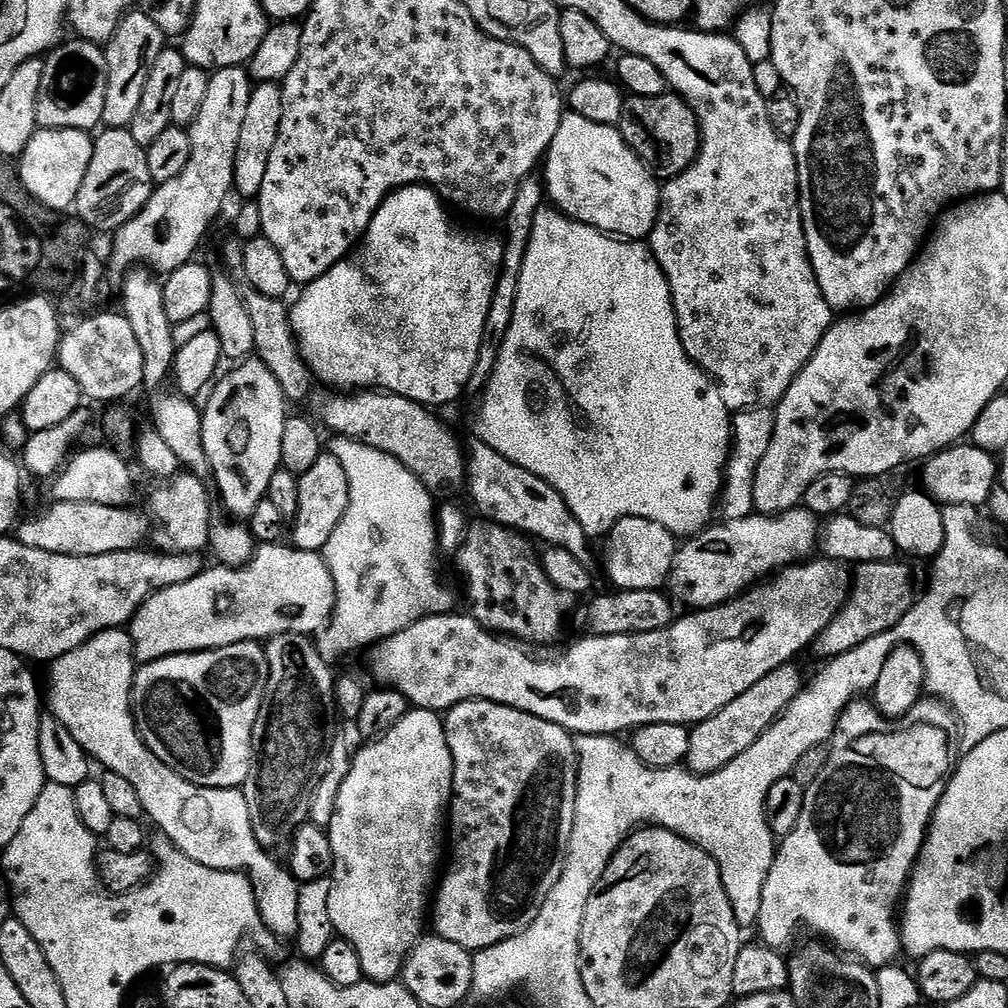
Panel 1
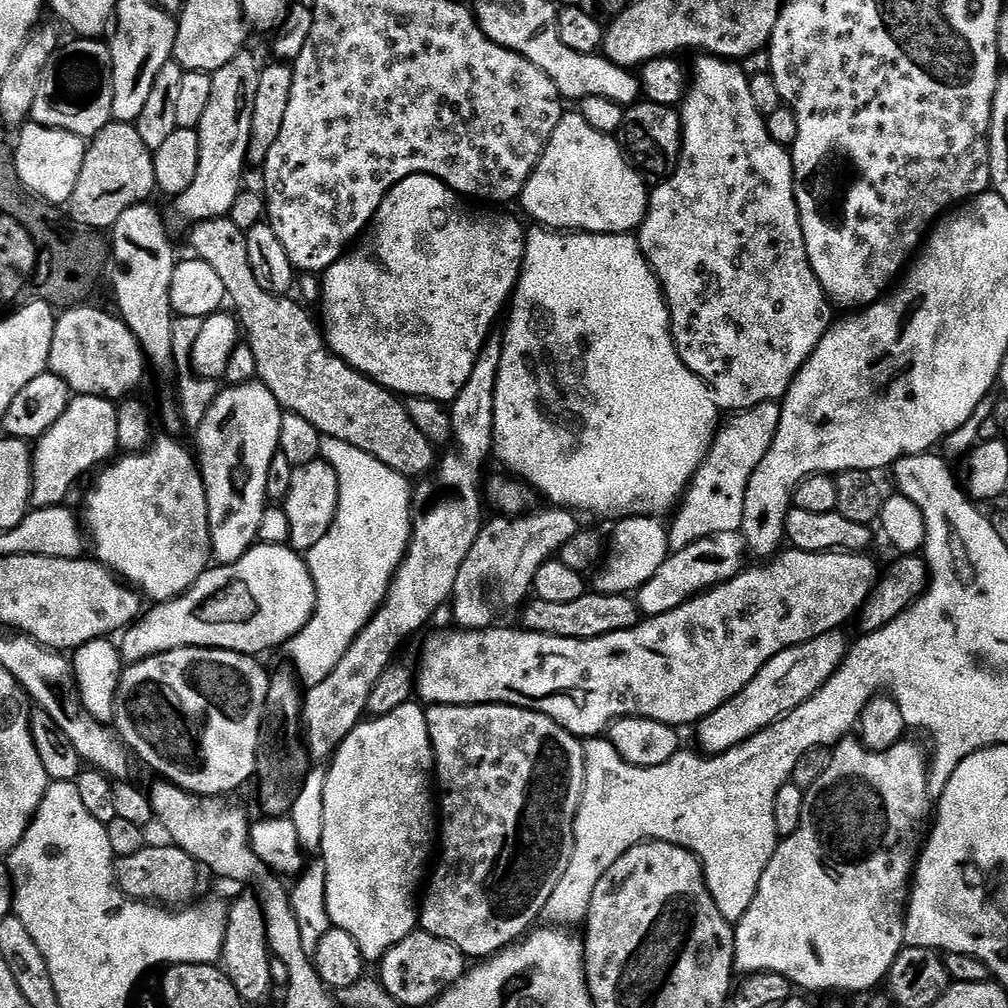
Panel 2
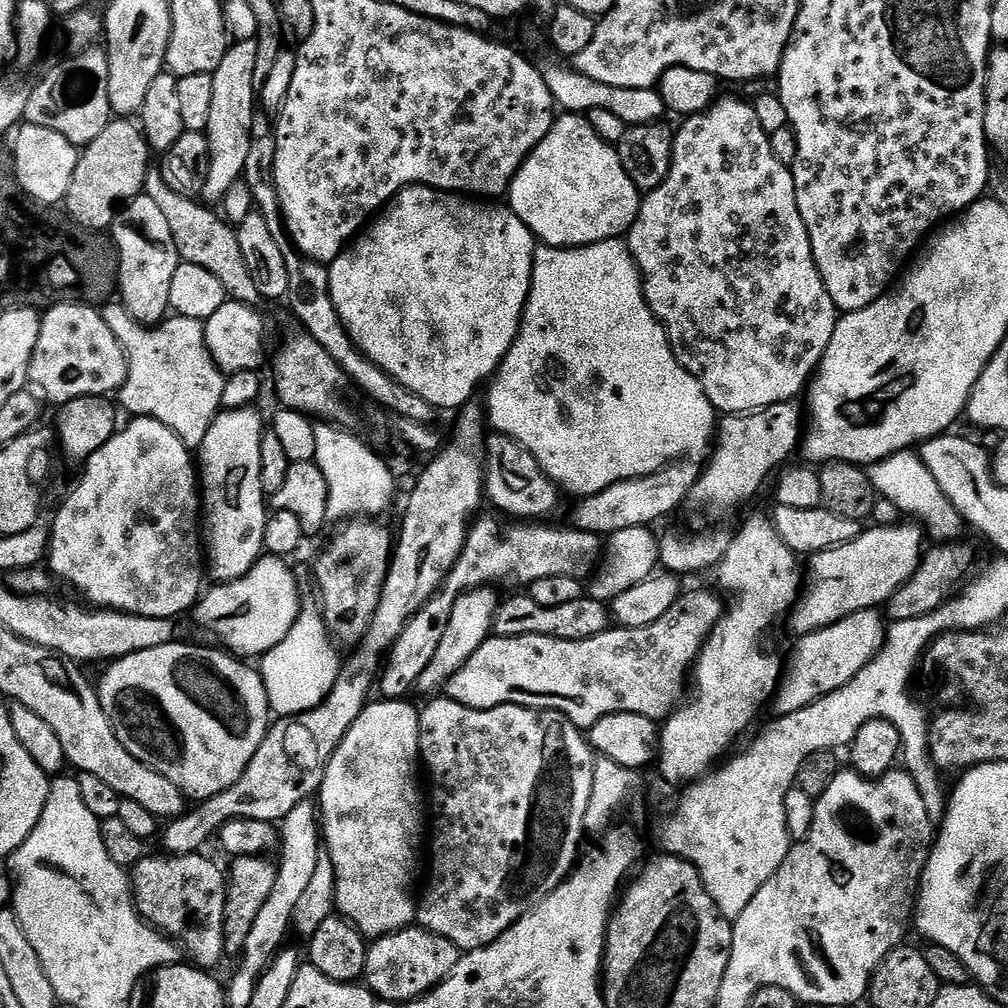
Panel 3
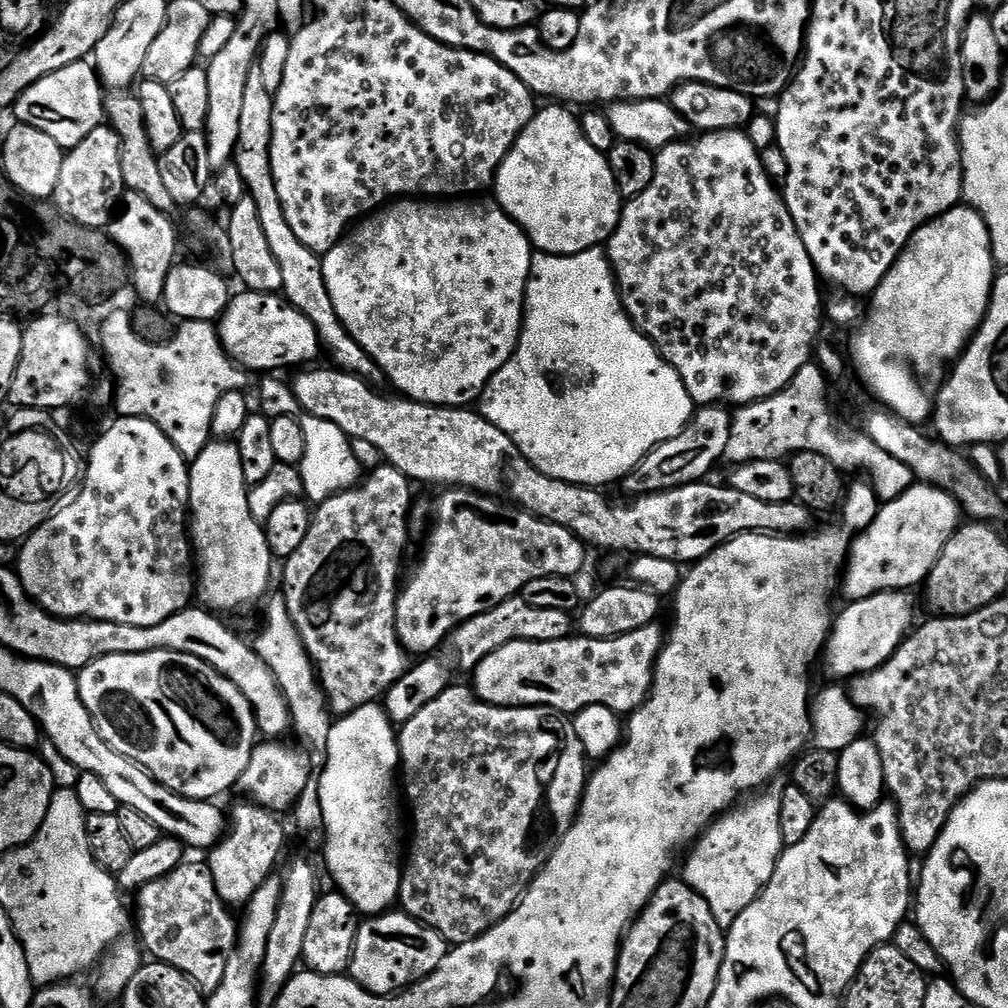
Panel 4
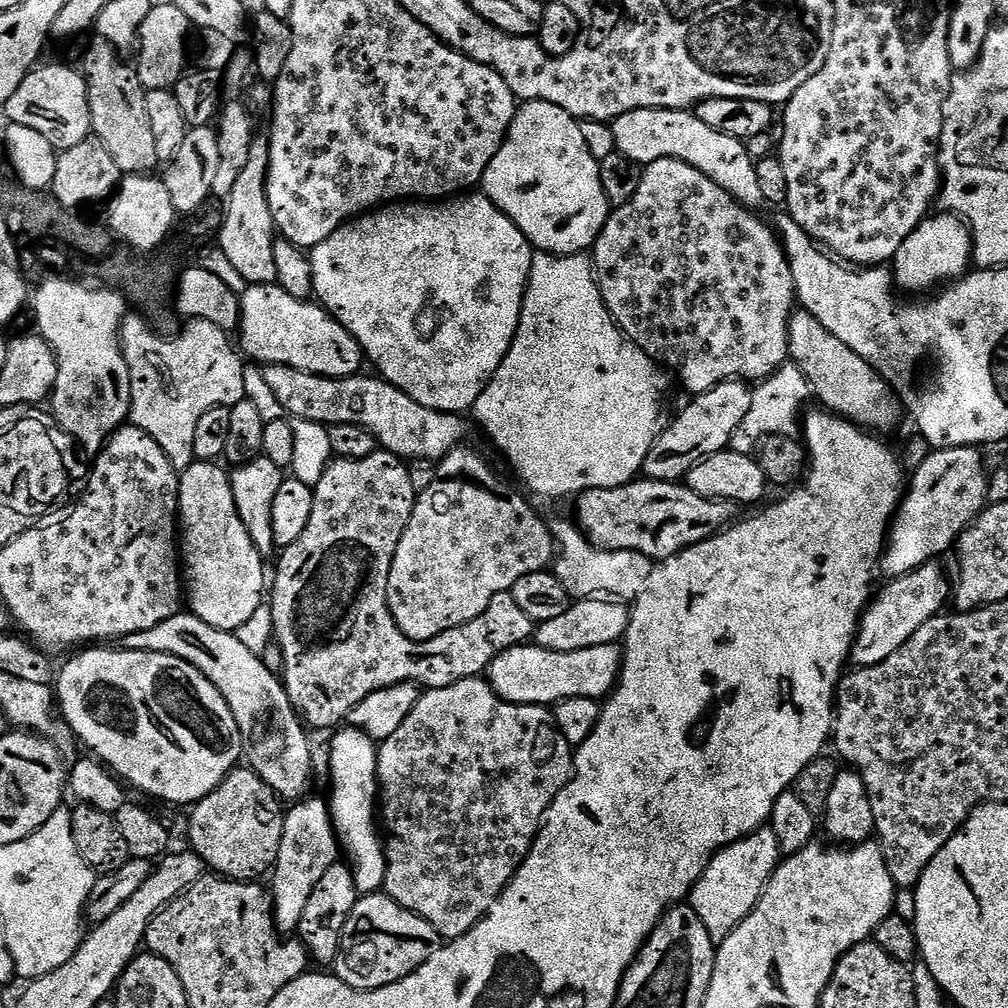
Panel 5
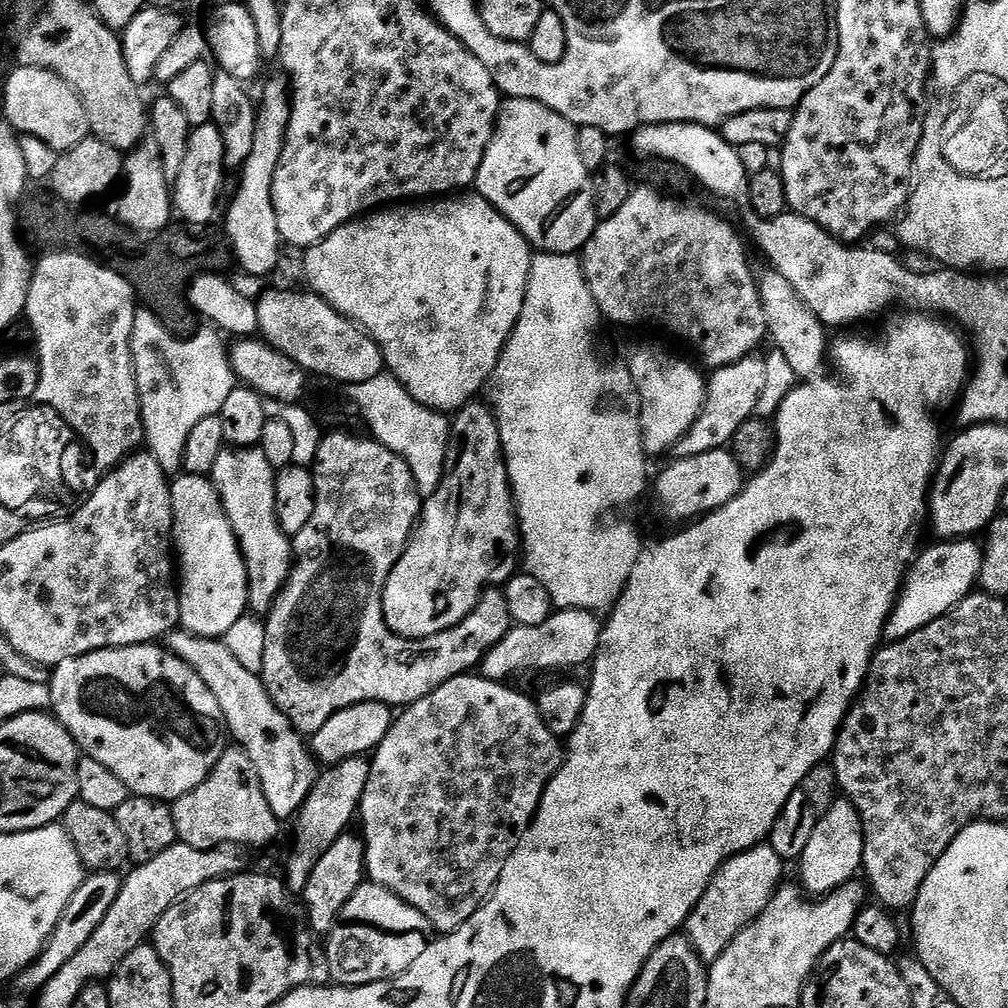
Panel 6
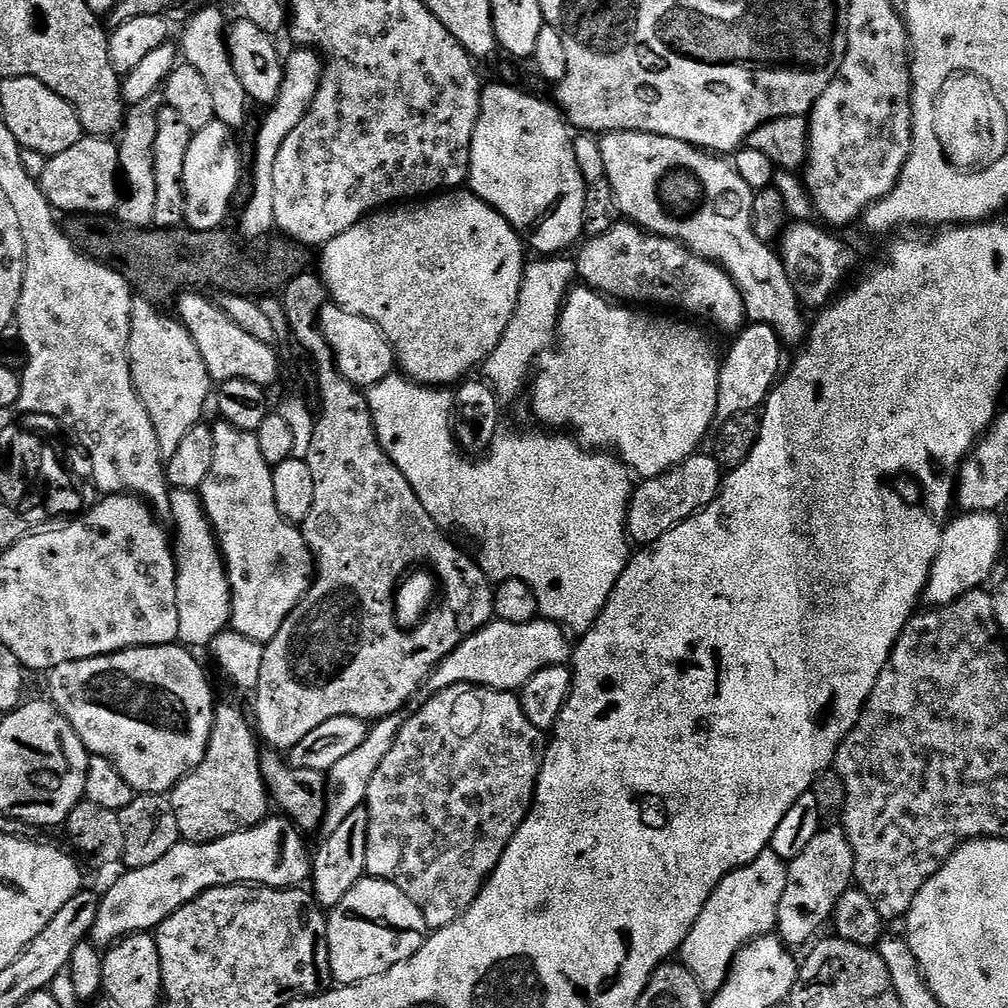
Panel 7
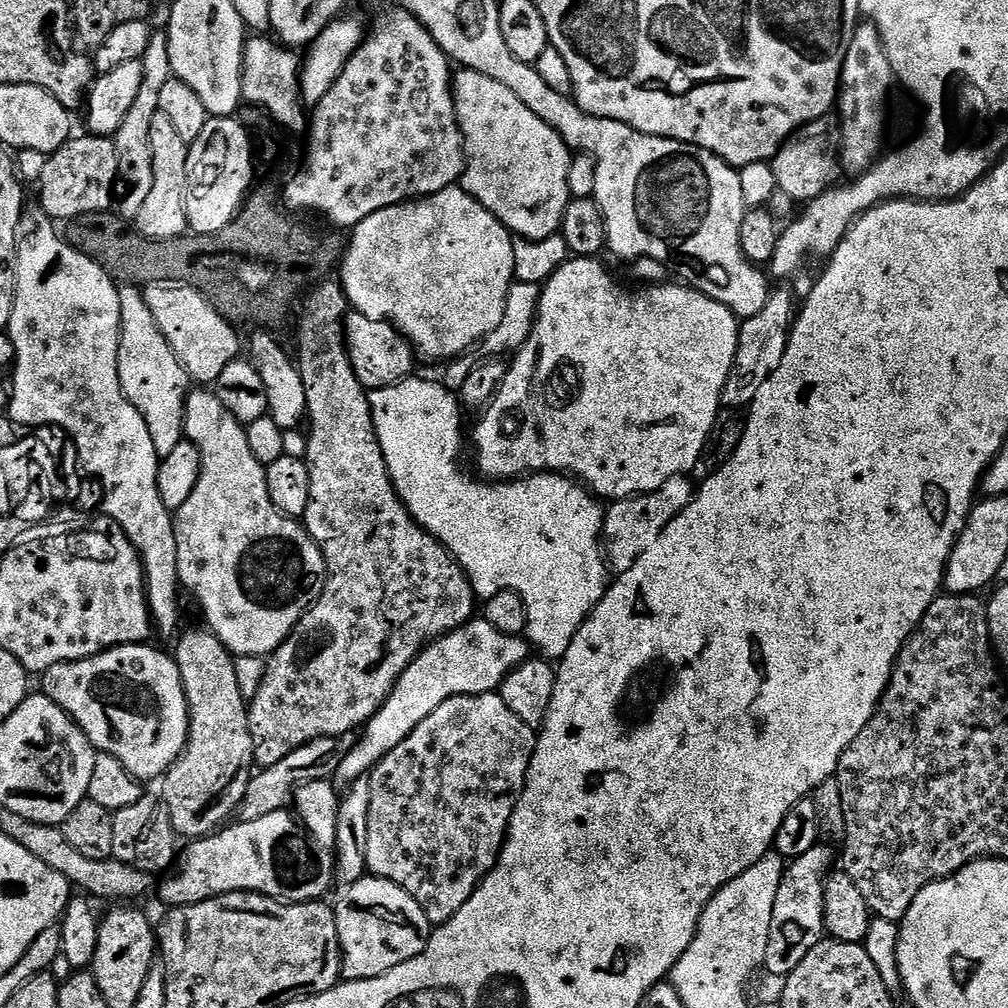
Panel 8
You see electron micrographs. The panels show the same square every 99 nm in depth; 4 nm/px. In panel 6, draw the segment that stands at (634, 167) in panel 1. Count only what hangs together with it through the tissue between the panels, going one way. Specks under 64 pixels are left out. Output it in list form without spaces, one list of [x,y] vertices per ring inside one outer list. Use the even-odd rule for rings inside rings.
[[[509,99],[500,109],[500,118],[496,121],[496,128],[492,131],[490,146],[486,146],[486,154],[482,158],[482,166],[478,166],[478,174],[474,185],[475,191],[500,211],[524,235],[524,239],[528,241],[533,249],[540,252],[548,252],[554,256],[571,256],[579,253],[586,246],[588,239],[594,234],[598,223],[596,191],[592,189],[594,176],[593,173],[589,172],[586,162],[582,162],[582,154],[578,150],[577,131],[576,125],[569,122],[566,118],[562,118],[553,108],[549,108],[546,104],[539,104],[536,100]]]

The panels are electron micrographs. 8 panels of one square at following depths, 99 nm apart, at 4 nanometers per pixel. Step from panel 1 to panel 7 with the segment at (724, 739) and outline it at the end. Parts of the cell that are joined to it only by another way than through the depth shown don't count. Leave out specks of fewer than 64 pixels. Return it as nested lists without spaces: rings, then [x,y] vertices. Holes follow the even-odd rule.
[[[968,510],[960,515],[964,516],[949,519],[944,527],[940,553],[932,567],[928,585],[924,587],[923,599],[929,600],[932,606],[952,604],[966,592],[983,589],[1004,548],[1004,524],[997,513]]]

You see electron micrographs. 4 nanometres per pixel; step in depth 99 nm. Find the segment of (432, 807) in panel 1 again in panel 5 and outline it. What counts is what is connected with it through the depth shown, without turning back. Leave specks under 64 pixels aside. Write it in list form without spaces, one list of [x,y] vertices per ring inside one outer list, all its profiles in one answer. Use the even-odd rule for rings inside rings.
[[[345,728],[345,732],[335,733],[332,753],[328,756],[332,767],[332,825],[336,827],[336,835],[354,874],[357,893],[376,894],[383,889],[388,869],[386,844],[378,827],[378,744],[358,728]]]

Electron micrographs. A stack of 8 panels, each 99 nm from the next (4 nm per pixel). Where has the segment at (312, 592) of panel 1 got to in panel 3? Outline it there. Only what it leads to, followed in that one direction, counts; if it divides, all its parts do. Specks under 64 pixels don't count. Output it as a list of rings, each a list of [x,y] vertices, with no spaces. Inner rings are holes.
[[[264,554],[242,578],[213,583],[196,602],[197,624],[217,636],[219,643],[237,657],[263,656],[282,642],[302,611],[300,588],[288,564],[287,559]]]

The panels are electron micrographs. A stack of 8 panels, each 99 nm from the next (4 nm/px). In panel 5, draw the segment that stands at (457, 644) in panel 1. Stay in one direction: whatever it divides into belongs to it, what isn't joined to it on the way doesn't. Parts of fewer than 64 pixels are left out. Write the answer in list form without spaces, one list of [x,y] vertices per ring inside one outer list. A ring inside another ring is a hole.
[[[979,447],[942,448],[932,450],[929,456],[910,476],[906,495],[896,509],[895,517],[890,525],[886,551],[882,557],[882,572],[885,577],[895,578],[910,574],[923,564],[939,561],[944,551],[951,549],[960,539],[969,524],[984,511],[988,501],[989,469],[984,469],[984,456]],[[535,643],[522,644],[518,648],[511,648],[494,662],[489,664],[486,679],[491,684],[492,689],[504,700],[509,700],[511,704],[543,704],[545,706],[555,706],[562,700],[569,700],[575,696],[591,698],[591,700],[603,701],[612,695],[620,678],[620,666],[622,663],[622,648],[619,643],[607,644],[606,646],[590,646],[586,650],[570,650],[569,652],[559,652],[541,648]]]

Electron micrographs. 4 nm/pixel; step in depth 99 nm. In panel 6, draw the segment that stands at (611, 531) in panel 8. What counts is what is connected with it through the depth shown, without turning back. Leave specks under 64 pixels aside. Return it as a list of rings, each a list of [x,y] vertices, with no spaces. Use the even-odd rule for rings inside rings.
[[[727,447],[697,456],[682,456],[673,461],[664,473],[654,480],[656,504],[664,511],[668,520],[695,521],[701,514],[716,512],[726,506],[726,502],[733,500],[744,489],[746,473]]]

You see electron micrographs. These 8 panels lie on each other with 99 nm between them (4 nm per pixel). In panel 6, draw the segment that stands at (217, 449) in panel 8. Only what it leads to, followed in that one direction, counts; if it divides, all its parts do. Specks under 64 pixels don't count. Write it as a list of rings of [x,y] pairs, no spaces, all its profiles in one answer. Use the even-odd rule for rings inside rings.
[[[257,446],[220,452],[210,477],[248,567],[248,607],[253,613],[272,611],[294,563],[293,541],[280,529],[276,517],[276,474]]]

